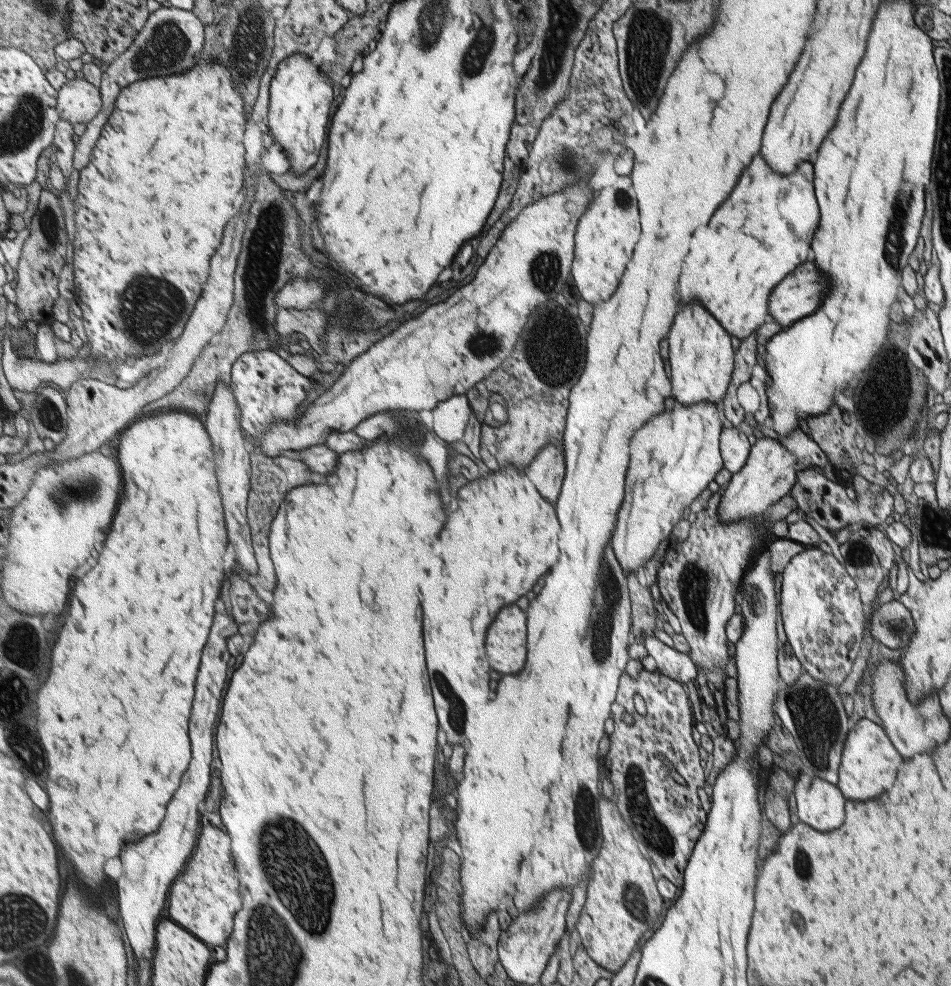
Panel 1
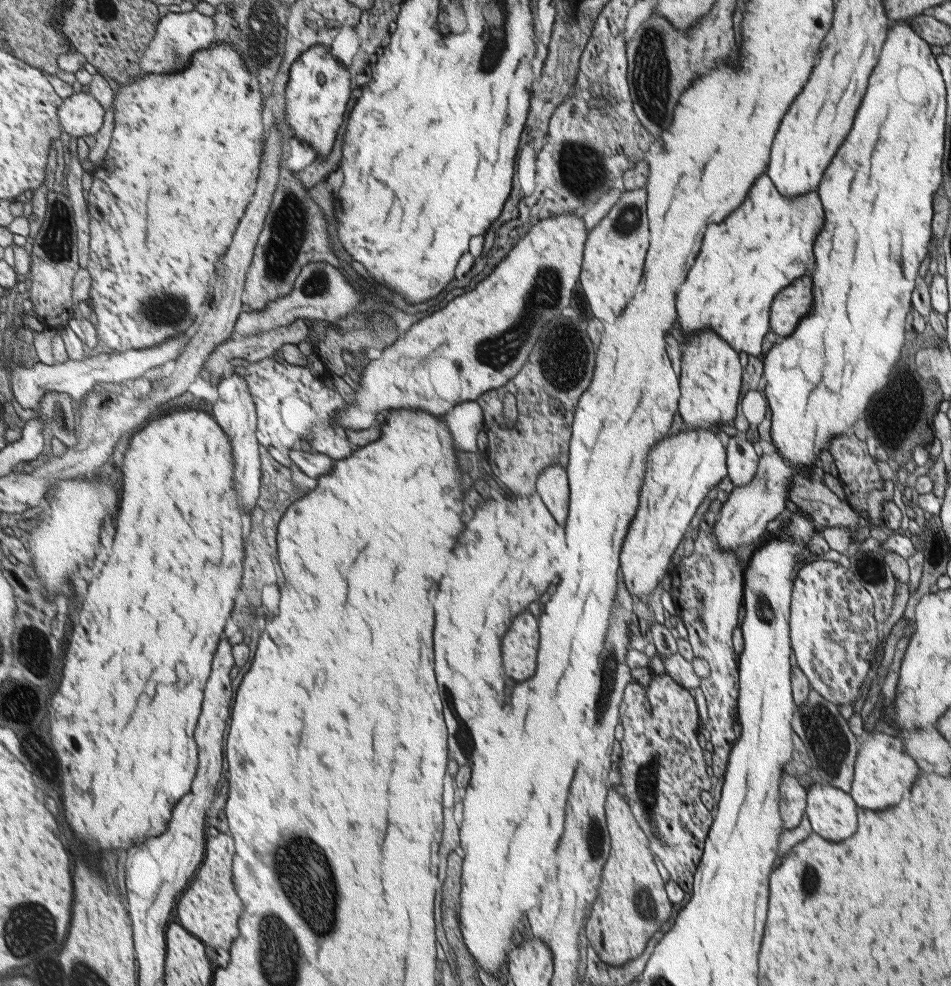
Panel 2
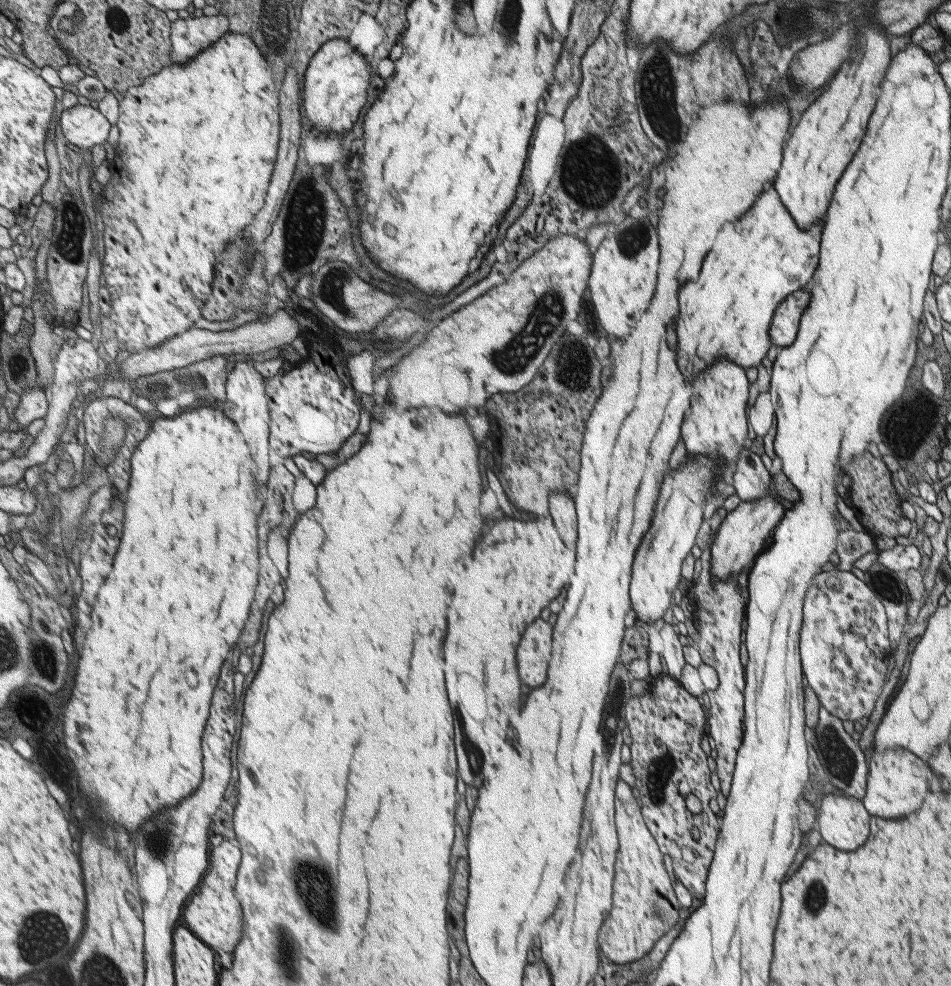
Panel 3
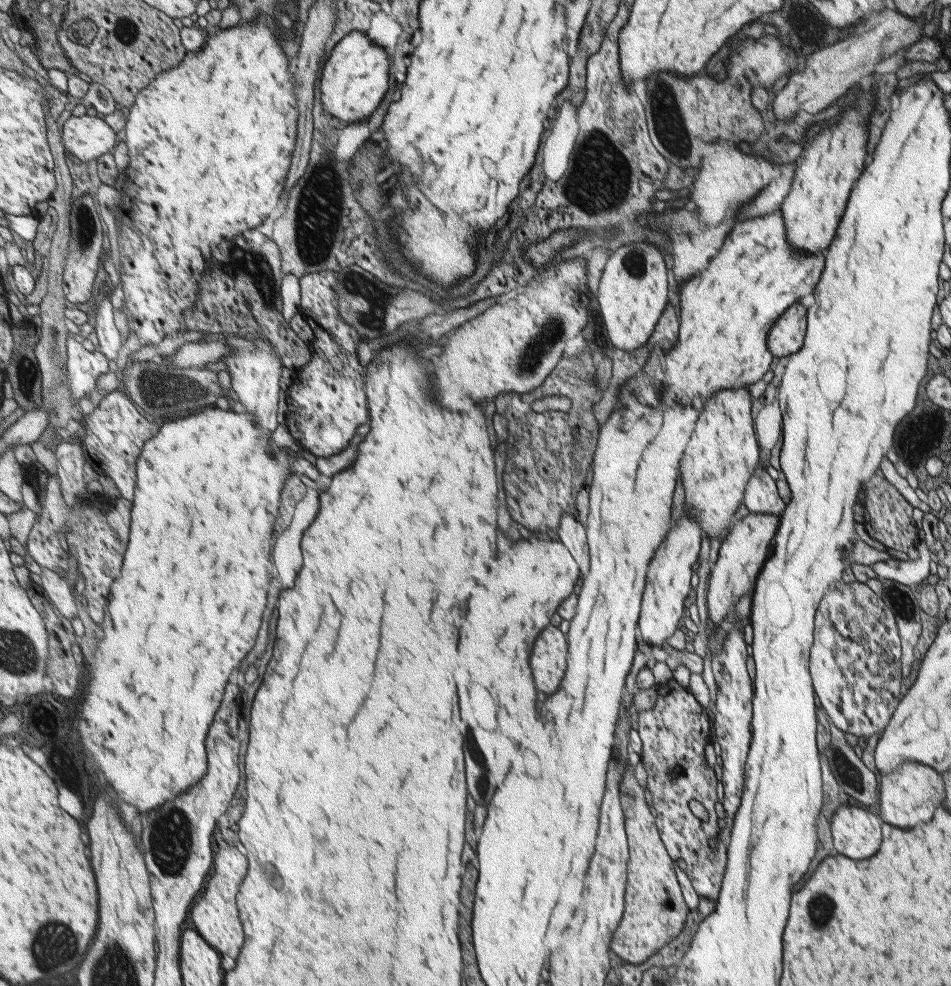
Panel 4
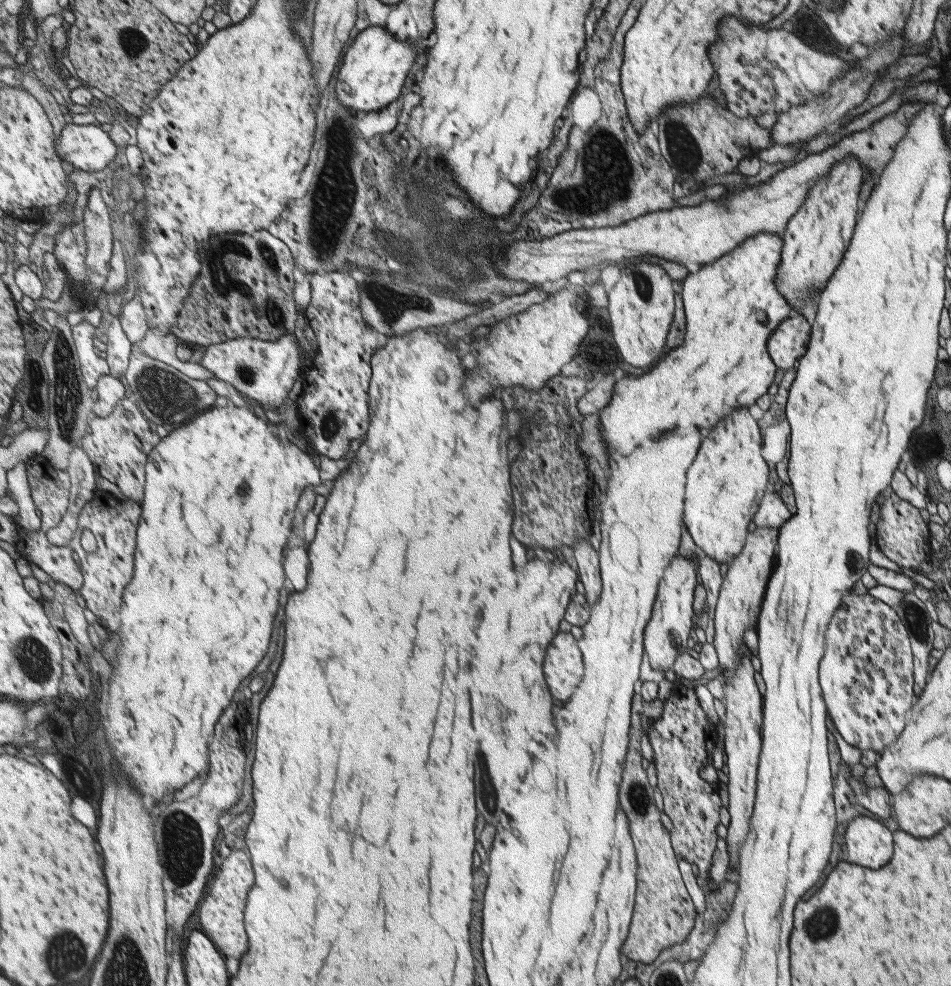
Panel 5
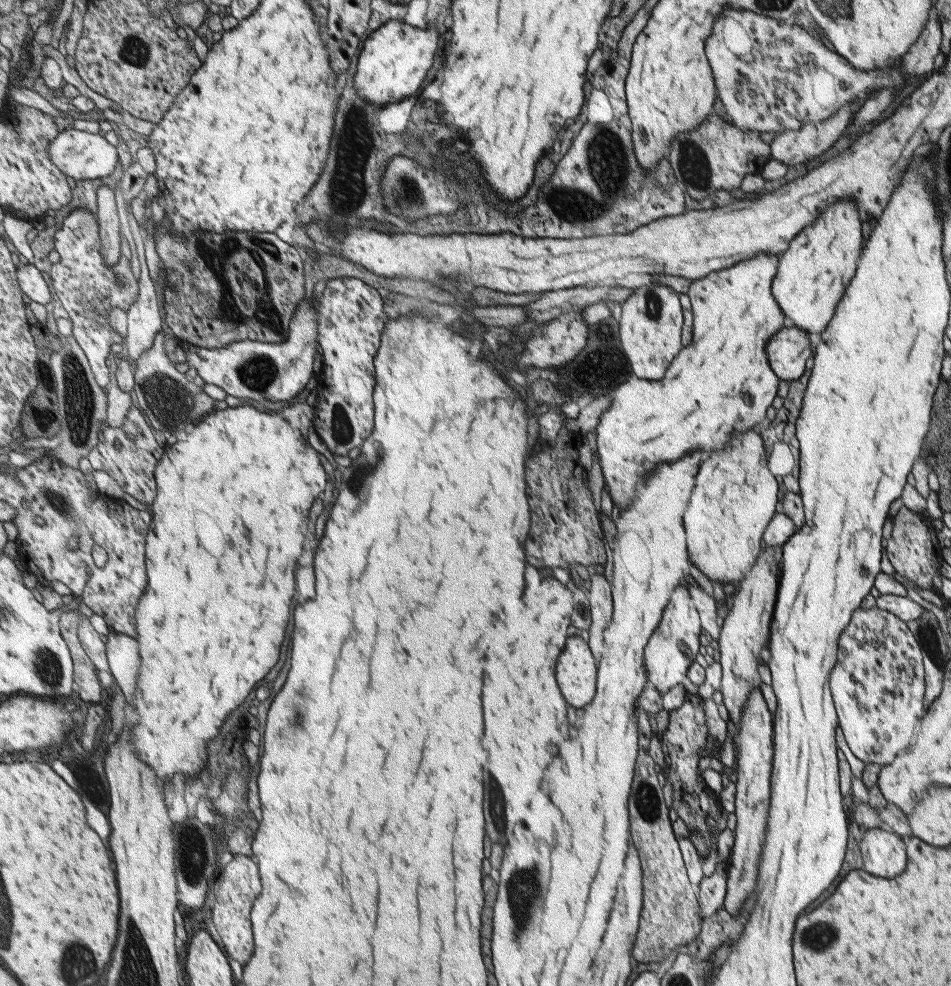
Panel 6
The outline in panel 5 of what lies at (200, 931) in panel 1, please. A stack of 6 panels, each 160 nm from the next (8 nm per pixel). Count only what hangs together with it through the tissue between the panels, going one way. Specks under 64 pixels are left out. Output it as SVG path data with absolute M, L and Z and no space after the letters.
M243 850L231 852L229 858L225 858L223 866L219 865L221 872L215 874L215 880L210 883L209 894L199 908L201 928L212 938L222 953L227 957L243 958L243 954L249 950L249 938L245 932L245 908L247 908L247 896L255 886L255 870L251 864L251 858Z

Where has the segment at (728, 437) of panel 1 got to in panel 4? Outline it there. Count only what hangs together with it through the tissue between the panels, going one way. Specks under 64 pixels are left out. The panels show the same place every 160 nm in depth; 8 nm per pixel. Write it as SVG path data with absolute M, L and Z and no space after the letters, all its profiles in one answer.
M759 465L744 490L744 503L749 513L777 515L784 510L784 503L777 494L776 484Z

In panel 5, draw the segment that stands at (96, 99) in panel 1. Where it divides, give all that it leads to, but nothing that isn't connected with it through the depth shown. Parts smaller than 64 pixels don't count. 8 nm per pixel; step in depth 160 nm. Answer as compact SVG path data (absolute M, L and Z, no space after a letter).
M69 123L63 129L56 149L60 158L74 168L100 172L112 167L118 146L112 135L99 126Z

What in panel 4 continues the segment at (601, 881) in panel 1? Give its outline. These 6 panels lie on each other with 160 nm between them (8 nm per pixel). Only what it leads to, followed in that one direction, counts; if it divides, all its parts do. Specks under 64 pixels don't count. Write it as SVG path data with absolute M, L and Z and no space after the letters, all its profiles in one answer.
M627 766L618 785L620 807L624 814L624 831L631 856L626 862L624 912L610 940L610 949L631 964L641 964L649 956L673 940L684 928L687 905L683 904L681 889L675 880L673 860L667 856L660 831L645 804L645 792L633 778L633 768Z

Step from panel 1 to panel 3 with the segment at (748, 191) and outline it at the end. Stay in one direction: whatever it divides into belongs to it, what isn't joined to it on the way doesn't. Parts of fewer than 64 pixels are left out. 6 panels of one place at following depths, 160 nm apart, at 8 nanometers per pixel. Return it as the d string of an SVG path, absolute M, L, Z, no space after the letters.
M764 188L753 210L739 218L735 224L725 222L717 232L711 250L706 254L697 280L679 288L679 313L675 321L677 348L675 365L687 383L695 378L716 358L727 358L737 366L756 367L765 358L770 347L768 328L777 305L791 292L801 289L809 282L819 264L820 234L822 223L812 224L807 230L799 230L780 201L776 190Z

